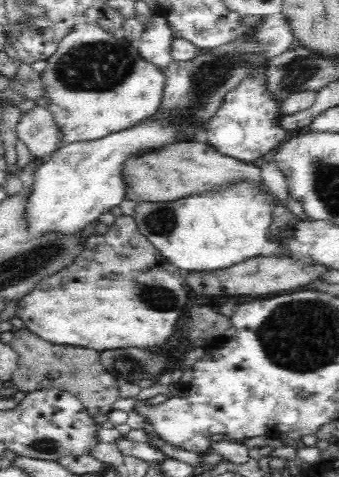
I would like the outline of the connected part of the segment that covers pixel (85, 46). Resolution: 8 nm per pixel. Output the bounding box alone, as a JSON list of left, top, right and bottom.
[40,21,166,144]

